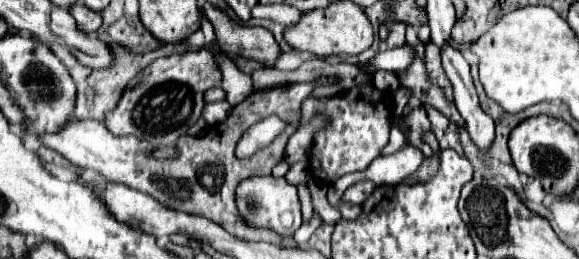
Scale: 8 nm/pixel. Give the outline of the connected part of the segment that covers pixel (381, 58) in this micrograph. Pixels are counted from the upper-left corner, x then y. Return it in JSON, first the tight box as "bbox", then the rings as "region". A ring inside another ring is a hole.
{"bbox":[371,43,415,71],"region":[[[405,43],[403,47],[395,47],[391,51],[383,51],[383,53],[377,53],[373,59],[371,59],[371,67],[375,63],[375,69],[389,69],[389,71],[405,71],[409,69],[409,65],[413,63],[415,59],[415,49]]]}

